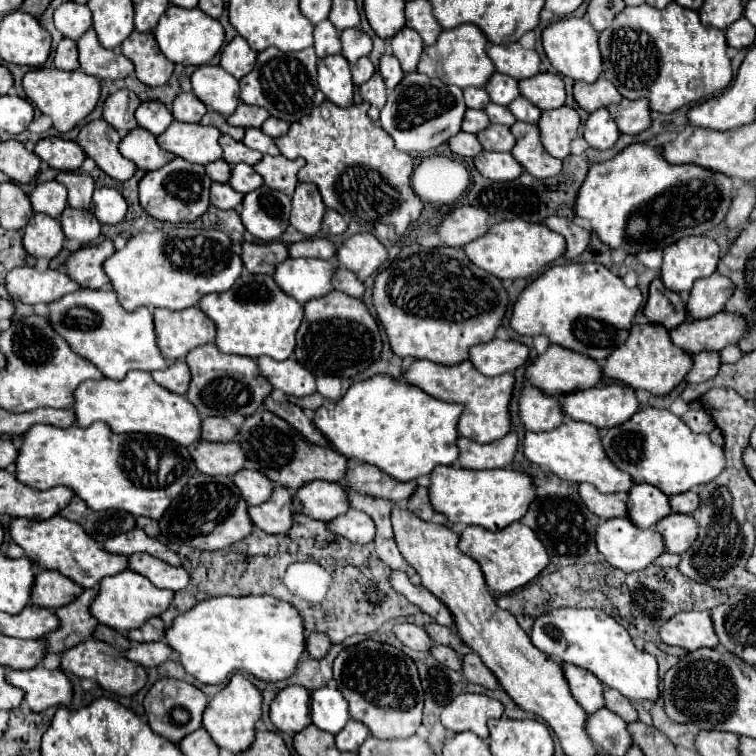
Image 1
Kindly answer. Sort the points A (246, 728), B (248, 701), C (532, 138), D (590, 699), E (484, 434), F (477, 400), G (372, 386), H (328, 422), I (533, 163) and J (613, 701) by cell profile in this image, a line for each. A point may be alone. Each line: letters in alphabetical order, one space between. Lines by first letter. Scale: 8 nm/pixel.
A B
C I
D
E F
G H
J

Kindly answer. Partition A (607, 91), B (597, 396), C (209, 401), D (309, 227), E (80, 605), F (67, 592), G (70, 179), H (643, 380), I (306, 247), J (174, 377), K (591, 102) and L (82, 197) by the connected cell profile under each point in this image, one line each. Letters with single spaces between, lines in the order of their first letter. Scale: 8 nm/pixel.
A K
B
C
D
E
F
G L
H
I
J

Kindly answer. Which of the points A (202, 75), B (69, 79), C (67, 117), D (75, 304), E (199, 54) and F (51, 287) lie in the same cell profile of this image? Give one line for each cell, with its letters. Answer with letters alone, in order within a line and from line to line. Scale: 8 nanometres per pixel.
A
B C
D
E
F

